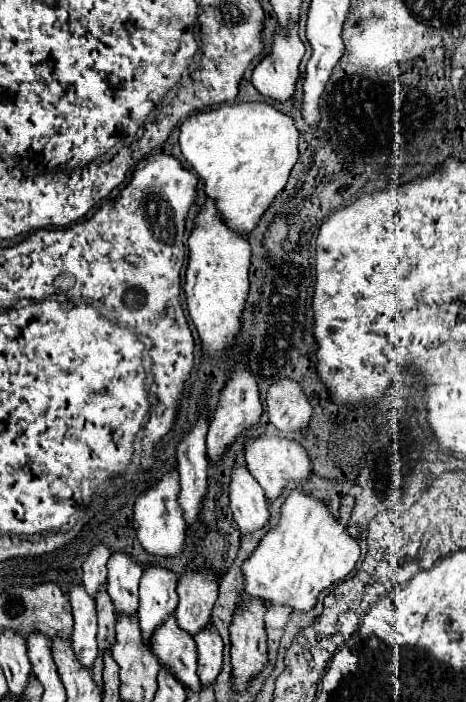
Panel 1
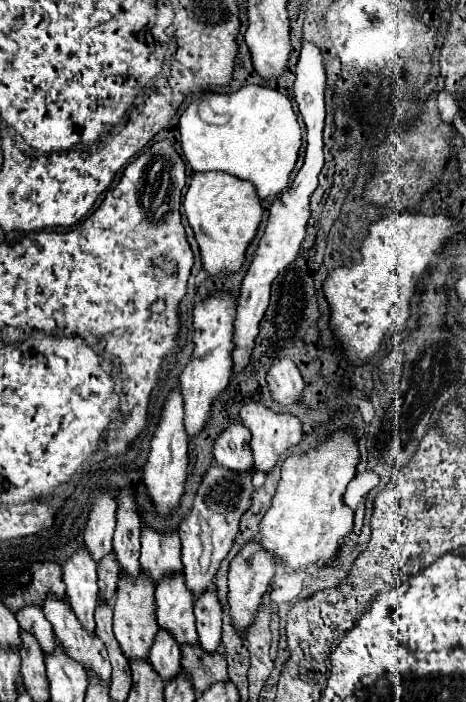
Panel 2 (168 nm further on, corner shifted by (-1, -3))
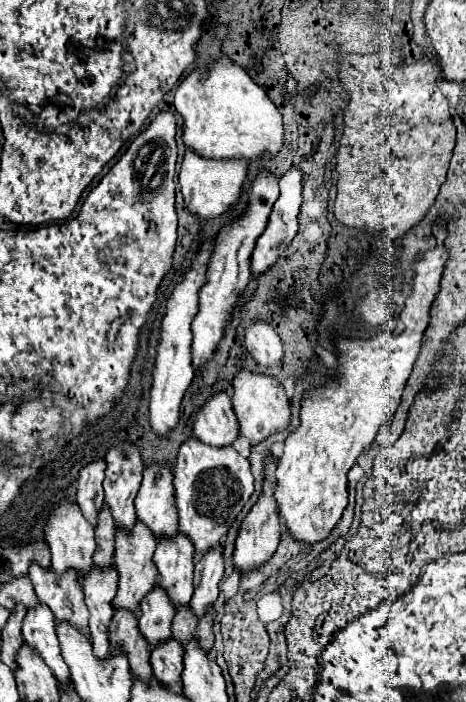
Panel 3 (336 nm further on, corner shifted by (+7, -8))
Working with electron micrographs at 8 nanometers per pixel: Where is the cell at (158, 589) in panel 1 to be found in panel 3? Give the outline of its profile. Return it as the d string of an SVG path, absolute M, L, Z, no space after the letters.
M152 464L144 470L144 480L136 496L136 514L156 538L174 536L178 530L172 480L170 464Z

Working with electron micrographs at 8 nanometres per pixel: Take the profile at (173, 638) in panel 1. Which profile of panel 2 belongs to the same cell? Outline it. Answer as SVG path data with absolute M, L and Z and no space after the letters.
M182 575L160 581L160 585L156 587L156 623L160 629L168 629L168 633L172 633L172 637L176 637L180 645L200 645L192 607L194 607L194 597L186 589Z

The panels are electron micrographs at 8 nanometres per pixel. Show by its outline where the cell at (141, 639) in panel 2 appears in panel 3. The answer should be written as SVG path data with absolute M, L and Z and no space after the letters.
M136 520L136 524L132 526L132 530L120 530L120 526L116 528L116 552L114 552L114 566L120 572L120 580L118 580L118 594L112 600L114 606L122 606L128 610L138 610L140 600L152 590L152 586L156 584L156 566L152 566L152 554L156 550L156 540L152 538L152 532L140 522Z

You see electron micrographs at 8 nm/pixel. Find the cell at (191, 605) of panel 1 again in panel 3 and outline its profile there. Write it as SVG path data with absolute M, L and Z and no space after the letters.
M198 438L182 442L176 466L174 466L174 488L180 532L190 536L196 552L206 552L220 544L230 528L230 522L240 514L242 506L254 492L254 478L250 464L232 446L208 446Z

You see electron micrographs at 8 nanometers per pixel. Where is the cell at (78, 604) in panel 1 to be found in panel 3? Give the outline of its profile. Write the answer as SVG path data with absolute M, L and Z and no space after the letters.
M60 500L60 504L52 510L46 512L48 520L44 526L44 536L46 542L52 550L52 570L62 574L68 568L74 568L78 572L78 576L82 578L88 568L92 566L92 554L94 554L94 526L84 518L80 506L76 502L70 500Z

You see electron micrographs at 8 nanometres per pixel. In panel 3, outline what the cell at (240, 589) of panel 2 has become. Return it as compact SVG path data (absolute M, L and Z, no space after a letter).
M268 454L268 458L264 460L264 480L262 480L262 494L258 498L258 502L252 506L252 510L246 514L246 518L242 520L240 524L240 532L238 532L238 538L236 538L236 550L234 550L234 566L238 568L238 572L250 572L254 570L256 566L262 566L274 552L276 552L276 546L280 542L280 532L282 532L282 526L280 526L280 514L276 514L276 500L272 498L272 490L276 488L276 480L272 478L274 470L278 466L278 460Z

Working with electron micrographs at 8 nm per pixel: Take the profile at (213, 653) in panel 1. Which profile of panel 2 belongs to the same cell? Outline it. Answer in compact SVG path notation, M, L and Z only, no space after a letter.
M216 587L202 593L196 599L194 615L196 615L200 647L206 653L216 653L220 647L220 633L222 633L222 607L216 597Z

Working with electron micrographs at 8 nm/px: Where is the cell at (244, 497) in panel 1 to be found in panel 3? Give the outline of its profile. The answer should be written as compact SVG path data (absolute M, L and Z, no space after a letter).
M214 392L208 402L204 402L194 420L194 434L212 446L232 446L238 438L238 420L232 410L230 392Z

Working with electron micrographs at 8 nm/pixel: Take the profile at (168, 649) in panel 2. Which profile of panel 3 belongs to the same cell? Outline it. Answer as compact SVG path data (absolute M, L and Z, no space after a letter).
M158 584L152 588L152 594L146 594L144 602L140 602L140 612L140 632L150 642L150 646L156 646L158 642L164 642L172 636L170 624L176 610L172 610L168 594L164 594Z

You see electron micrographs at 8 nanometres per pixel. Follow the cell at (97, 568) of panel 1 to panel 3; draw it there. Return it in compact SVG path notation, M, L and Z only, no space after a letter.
M96 458L96 460L88 462L86 466L82 466L80 476L78 476L76 500L78 500L84 516L92 524L96 524L96 514L100 512L102 502L104 502L104 490L102 490L104 470L106 470L106 462L102 458Z

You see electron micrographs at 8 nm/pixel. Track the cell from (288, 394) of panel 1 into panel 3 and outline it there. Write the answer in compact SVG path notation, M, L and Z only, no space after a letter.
M254 320L250 326L246 326L244 342L248 352L254 356L254 360L260 366L280 366L282 360L282 342L264 320Z

